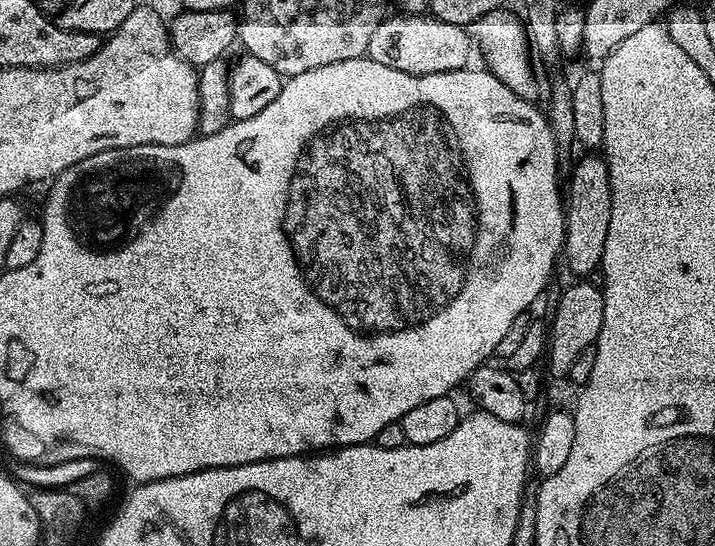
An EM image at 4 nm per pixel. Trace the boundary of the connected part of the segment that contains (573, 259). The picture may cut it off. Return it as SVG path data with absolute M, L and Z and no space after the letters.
M584 154L580 161L572 168L572 177L566 180L566 211L564 213L564 251L563 263L568 263L568 268L573 272L573 277L588 278L593 271L599 269L602 262L602 254L606 250L606 233L610 230L610 198L612 187L610 186L610 170L607 159L600 154Z

